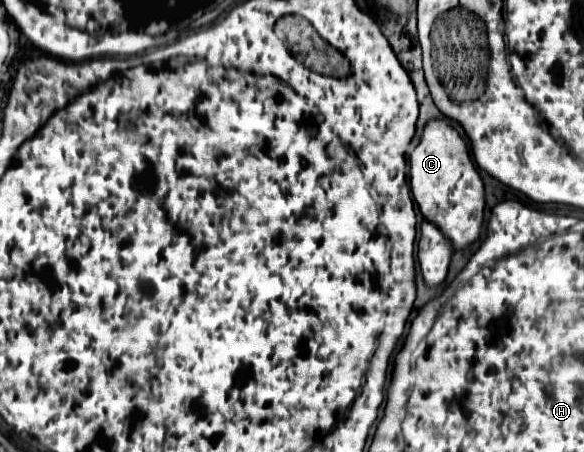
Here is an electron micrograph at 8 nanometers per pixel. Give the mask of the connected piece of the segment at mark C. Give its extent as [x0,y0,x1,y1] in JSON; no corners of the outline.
[411,121,485,249]

